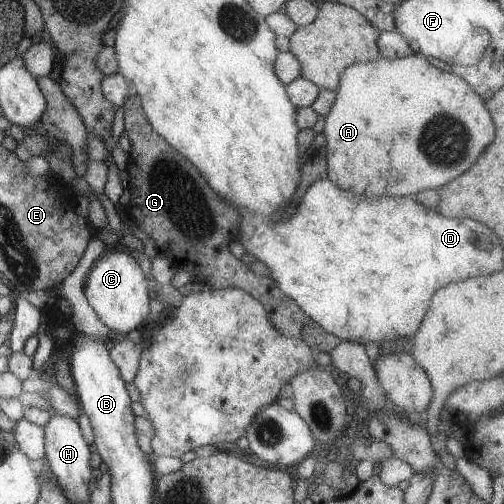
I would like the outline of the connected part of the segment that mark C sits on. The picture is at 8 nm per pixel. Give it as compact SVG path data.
M121 250L105 251L91 265L83 280L84 296L99 320L114 333L135 331L149 314L148 282L137 261Z

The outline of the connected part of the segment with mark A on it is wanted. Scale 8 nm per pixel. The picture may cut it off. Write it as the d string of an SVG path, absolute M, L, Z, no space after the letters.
M417 54L393 60L381 57L374 61L349 65L344 68L335 92L334 103L325 117L322 130L326 140L326 174L327 178L335 186L339 186L343 190L349 190L353 194L365 194L365 196L371 196L371 194L373 196L407 196L407 194L417 194L421 190L443 186L447 182L451 182L455 176L459 176L461 172L465 172L471 166L471 162L475 162L477 156L483 152L483 146L487 146L491 142L491 138L493 138L491 116L487 112L484 101L473 91L473 87L466 83L463 78L455 75L455 73L435 68L423 56L418 56Z

